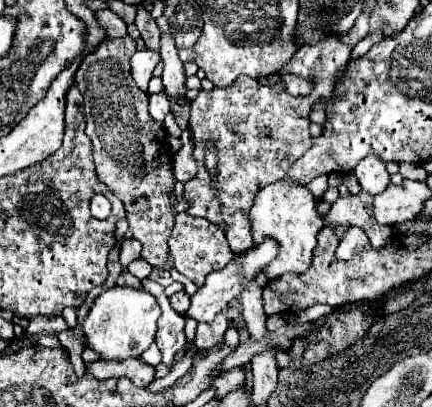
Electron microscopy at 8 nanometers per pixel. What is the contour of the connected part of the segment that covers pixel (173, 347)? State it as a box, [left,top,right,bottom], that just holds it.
[142,279,186,367]

